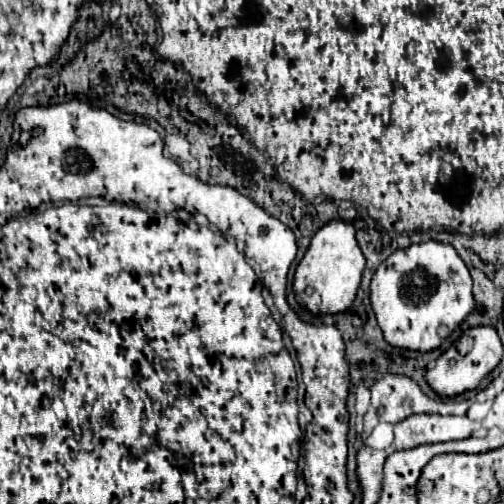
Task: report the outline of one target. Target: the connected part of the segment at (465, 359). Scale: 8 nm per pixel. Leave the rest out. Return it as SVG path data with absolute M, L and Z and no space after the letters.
M479 325L479 327L471 327L469 329L471 337L475 339L475 347L471 349L471 353L467 355L459 355L455 347L449 347L435 363L433 369L427 371L427 383L431 385L431 389L435 393L439 393L441 397L453 397L453 395L459 395L463 391L471 391L479 385L479 381L491 373L497 363L501 361L503 357L503 345L501 345L501 339L495 331L495 327L485 327L485 325Z

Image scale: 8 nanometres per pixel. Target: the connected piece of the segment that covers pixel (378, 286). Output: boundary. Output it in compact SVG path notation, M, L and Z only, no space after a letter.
M427 241L391 253L371 279L371 305L387 343L401 349L433 351L473 311L471 275L455 249Z

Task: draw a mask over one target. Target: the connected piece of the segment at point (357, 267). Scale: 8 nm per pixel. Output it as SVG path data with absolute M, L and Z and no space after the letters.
M331 221L323 225L311 239L311 245L295 271L295 293L301 305L311 313L341 313L347 311L361 283L365 257L355 239L355 227L349 221Z

